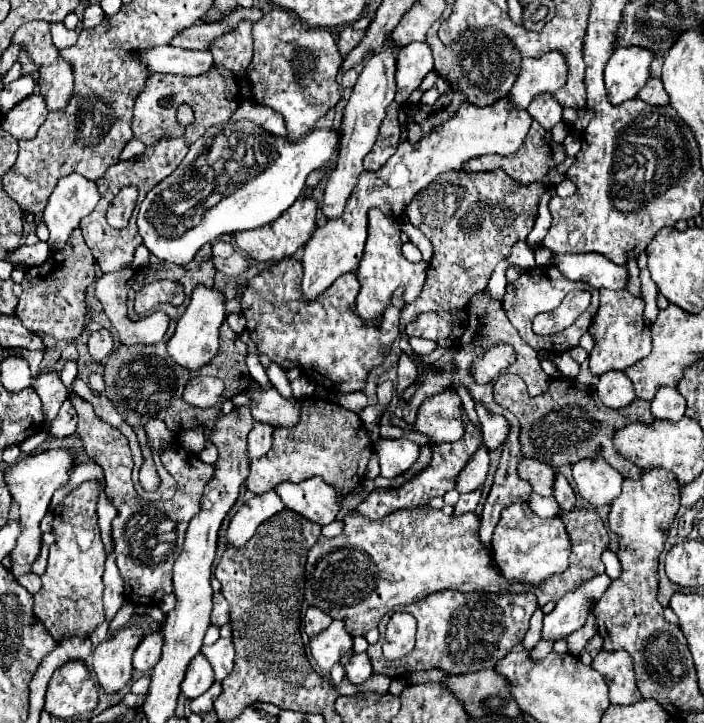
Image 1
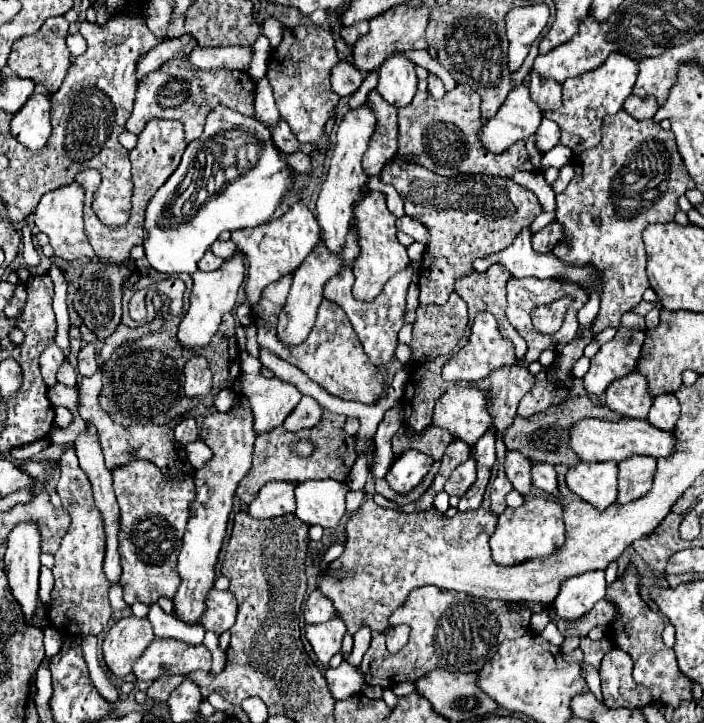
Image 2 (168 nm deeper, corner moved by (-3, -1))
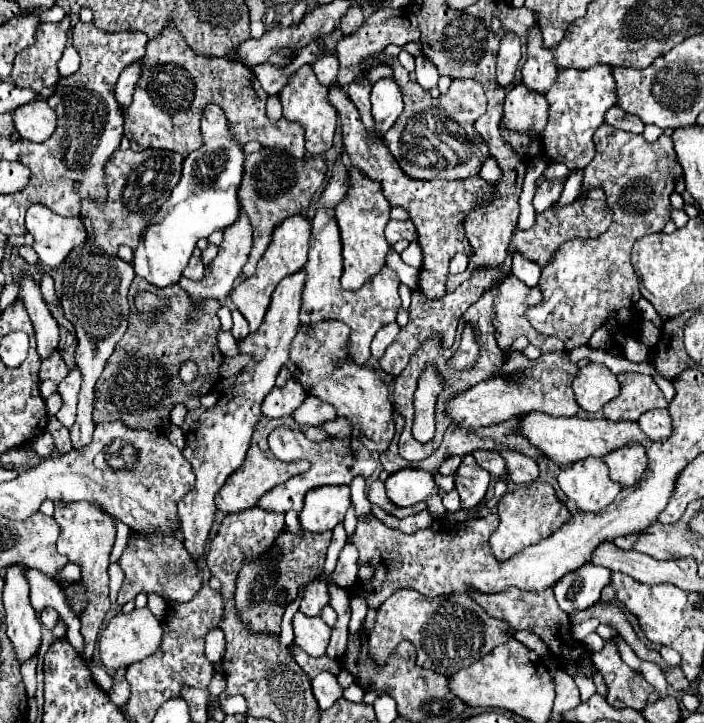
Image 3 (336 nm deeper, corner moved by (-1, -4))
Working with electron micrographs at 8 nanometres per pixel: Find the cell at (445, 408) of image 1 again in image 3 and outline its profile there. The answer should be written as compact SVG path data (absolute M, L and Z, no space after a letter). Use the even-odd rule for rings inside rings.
M514 351L500 371L504 377L494 377L456 393L446 403L446 415L452 425L460 425L464 429L498 425L514 415L526 415L530 411L542 411L550 417L572 417L578 413L576 397L572 393L576 373L578 365L572 363L564 351L544 353L536 361L530 361L522 351Z

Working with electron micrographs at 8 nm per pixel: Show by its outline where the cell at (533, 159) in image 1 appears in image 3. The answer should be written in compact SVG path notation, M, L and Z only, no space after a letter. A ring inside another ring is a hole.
M384 53L370 57L364 71L376 61L384 61L394 69L392 77L404 95L404 111L384 135L384 143L402 171L414 179L466 179L480 173L482 163L490 157L486 141L474 129L476 119L486 111L482 85L472 79L454 79L448 93L432 97L418 83L408 79L408 71L398 59L386 57Z

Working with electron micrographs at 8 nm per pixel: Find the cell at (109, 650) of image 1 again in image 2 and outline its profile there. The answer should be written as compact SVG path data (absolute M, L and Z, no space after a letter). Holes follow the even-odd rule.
M126 616L116 620L116 624L108 630L102 642L102 654L108 670L116 678L128 676L132 672L134 662L140 658L140 654L150 646L154 638L156 636L148 618Z

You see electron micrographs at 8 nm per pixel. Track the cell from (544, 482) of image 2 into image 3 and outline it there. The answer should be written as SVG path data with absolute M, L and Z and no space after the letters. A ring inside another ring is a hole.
M502 451L502 457L508 461L508 471L510 471L510 479L516 485L528 485L534 483L540 477L540 469L538 463L530 457L524 457L516 451Z

